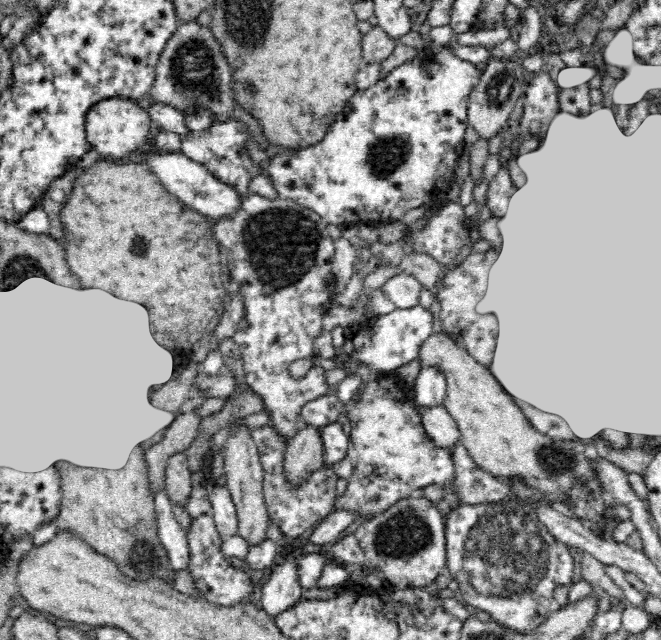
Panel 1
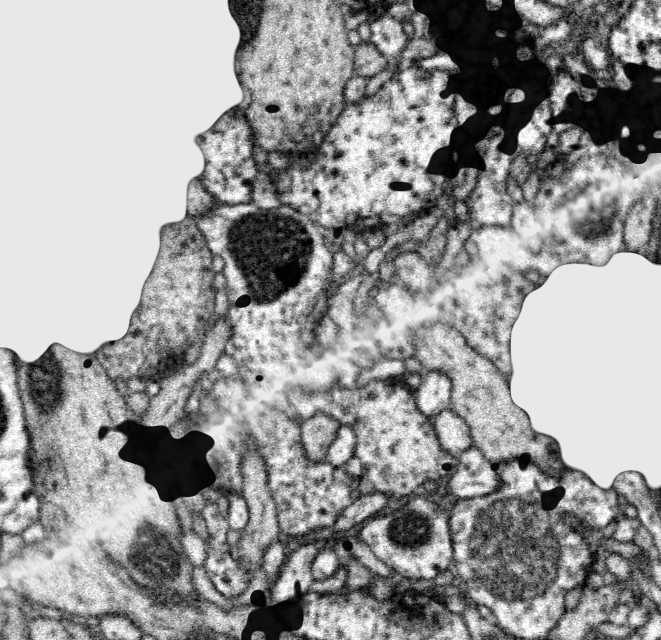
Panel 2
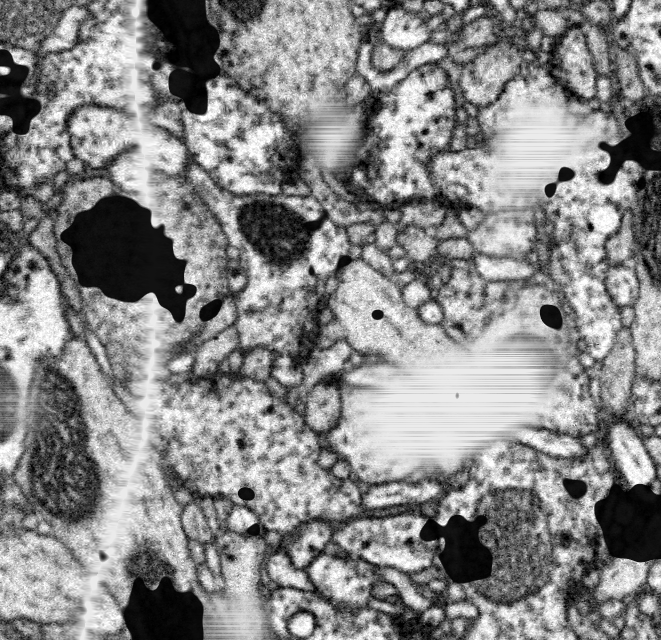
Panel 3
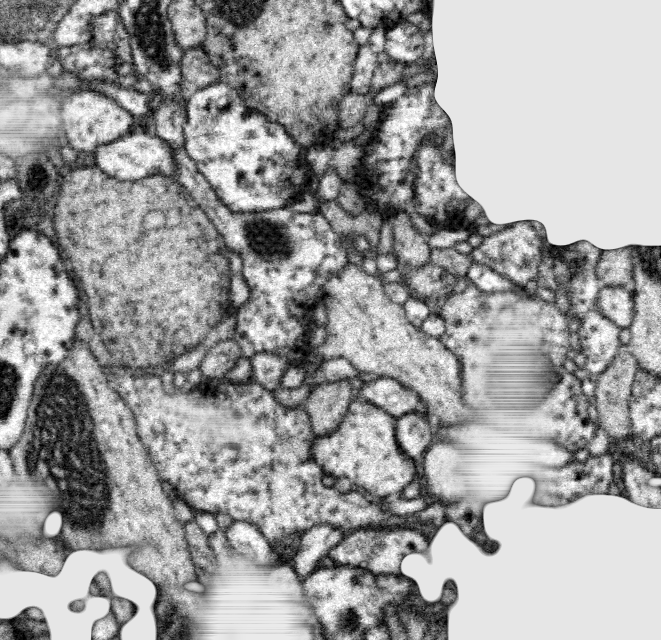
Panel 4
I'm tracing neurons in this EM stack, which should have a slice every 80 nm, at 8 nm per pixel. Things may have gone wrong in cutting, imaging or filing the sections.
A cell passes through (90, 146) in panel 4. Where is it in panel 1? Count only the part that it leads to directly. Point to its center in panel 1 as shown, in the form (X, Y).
(117, 127)

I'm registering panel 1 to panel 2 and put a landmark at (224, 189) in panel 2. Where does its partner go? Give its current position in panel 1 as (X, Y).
(233, 183)

